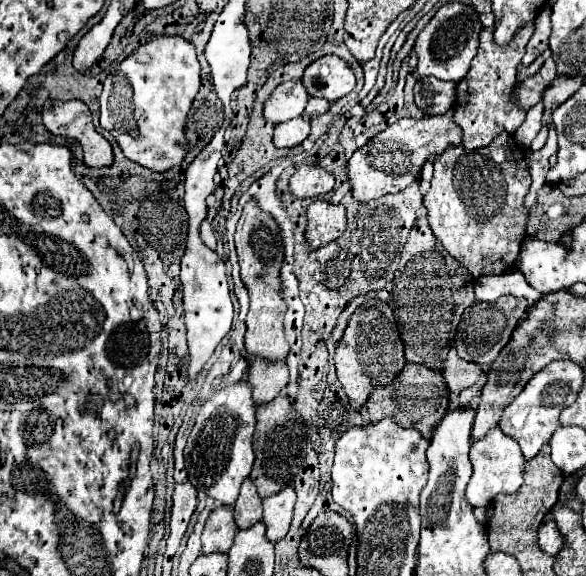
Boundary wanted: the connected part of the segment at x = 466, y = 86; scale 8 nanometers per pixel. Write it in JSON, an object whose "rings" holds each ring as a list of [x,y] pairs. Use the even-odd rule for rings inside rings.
{"rings":[[[533,23],[525,25],[509,45],[499,47],[495,45],[493,33],[489,29],[481,31],[479,53],[475,55],[467,77],[463,77],[463,81],[459,81],[457,85],[455,123],[463,129],[463,147],[467,151],[489,145],[491,139],[501,131],[515,133],[517,127],[523,123],[525,111],[517,107],[513,101],[509,101],[509,93],[517,83],[517,65],[525,55],[525,45],[531,33],[533,33]]]}

